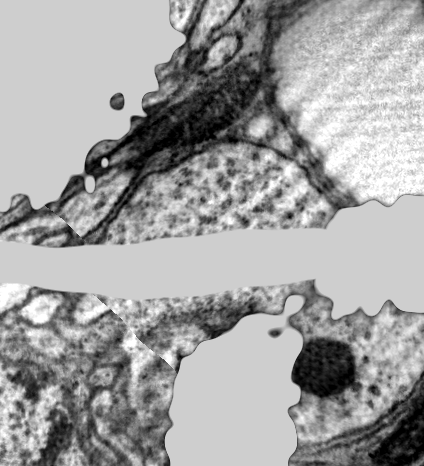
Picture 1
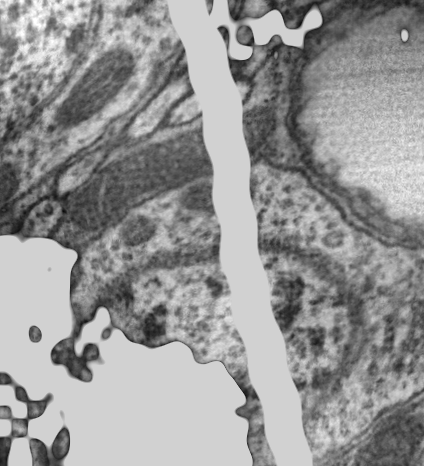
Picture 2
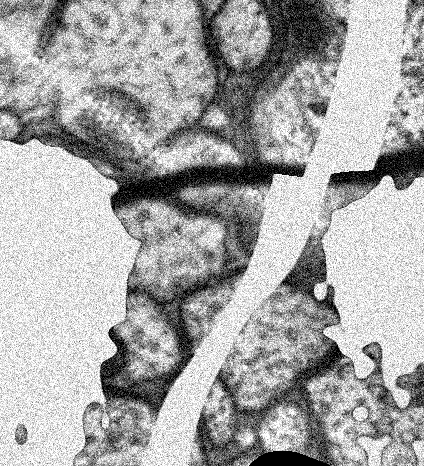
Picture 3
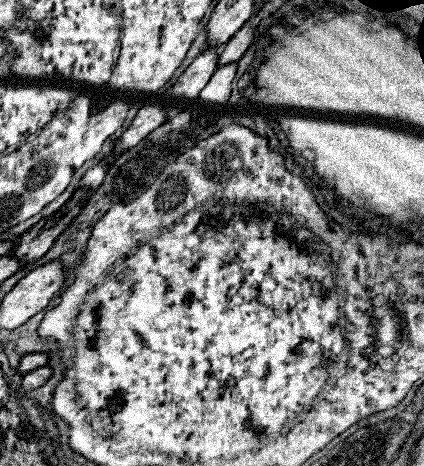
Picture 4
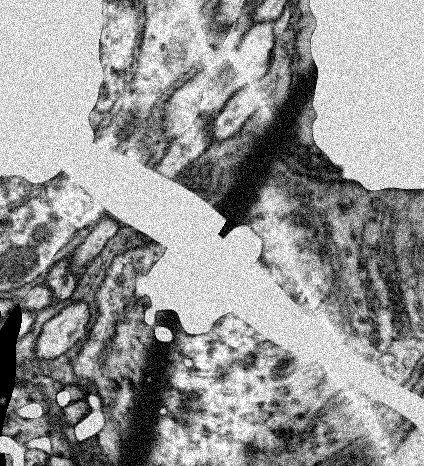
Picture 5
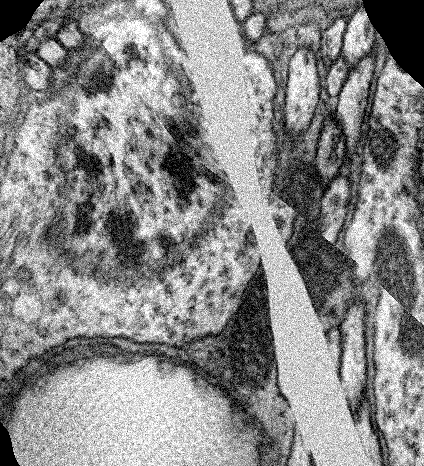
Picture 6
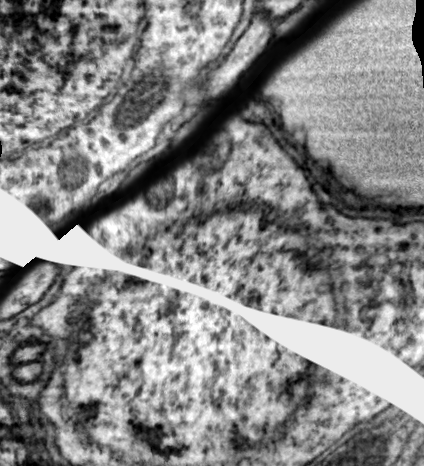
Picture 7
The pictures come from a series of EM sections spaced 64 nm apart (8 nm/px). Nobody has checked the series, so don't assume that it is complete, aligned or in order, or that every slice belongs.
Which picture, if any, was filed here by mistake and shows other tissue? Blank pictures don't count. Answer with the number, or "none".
3

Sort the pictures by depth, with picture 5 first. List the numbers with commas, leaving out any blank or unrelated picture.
5, 4, 7, 2, 6, 1

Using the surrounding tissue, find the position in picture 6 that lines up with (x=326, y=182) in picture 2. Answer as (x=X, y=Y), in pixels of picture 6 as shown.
(x=157, y=353)

